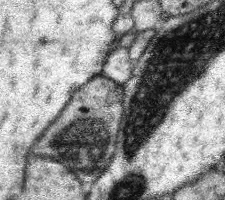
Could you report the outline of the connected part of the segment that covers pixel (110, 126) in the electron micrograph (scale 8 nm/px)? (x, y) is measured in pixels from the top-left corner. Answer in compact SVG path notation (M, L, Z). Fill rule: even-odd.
M97 75L79 90L71 103L59 115L55 124L43 134L43 140L35 144L33 154L37 156L51 156L53 160L63 160L83 180L85 184L95 182L103 170L111 164L116 147L122 120L125 115L123 100L125 91L122 85L105 75ZM101 136L105 140L101 142Z

